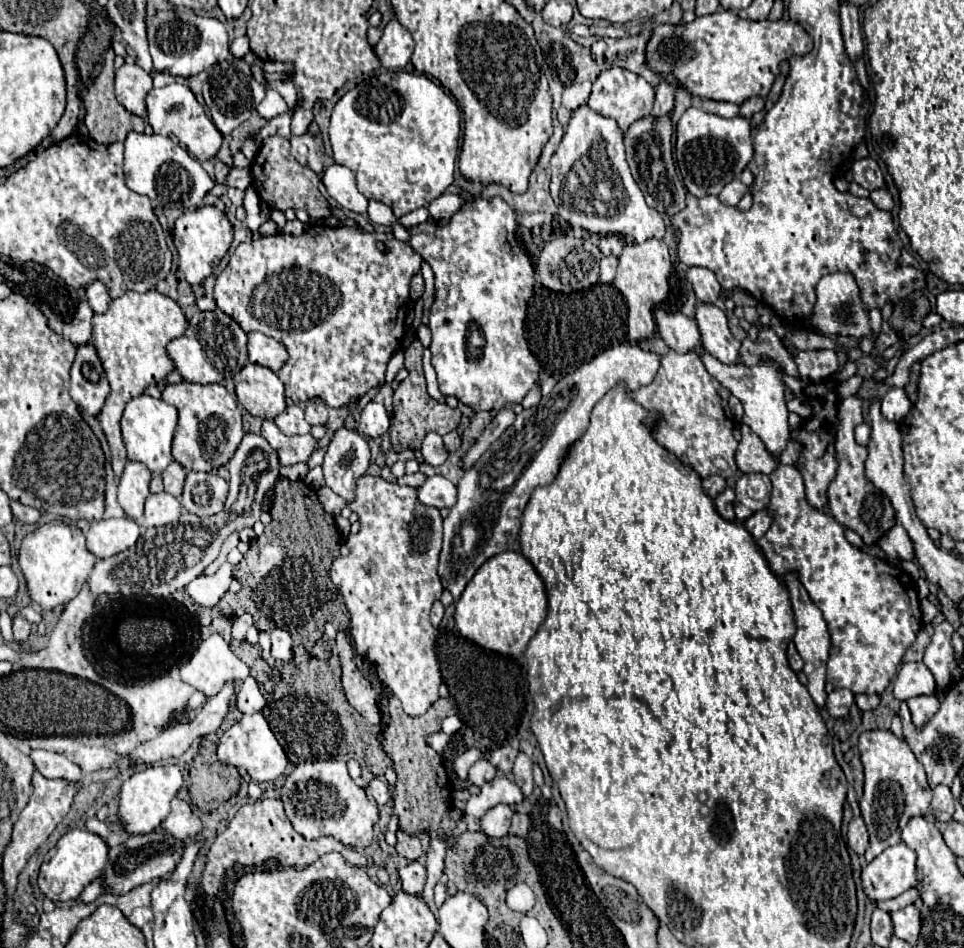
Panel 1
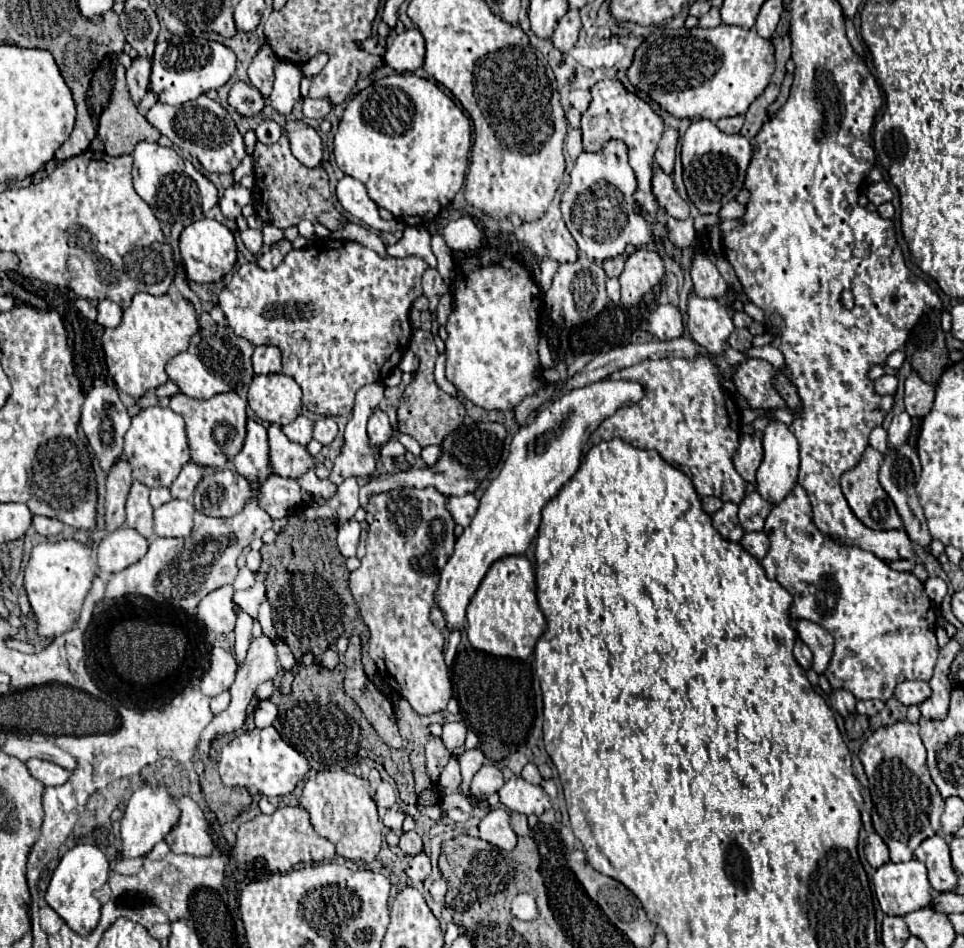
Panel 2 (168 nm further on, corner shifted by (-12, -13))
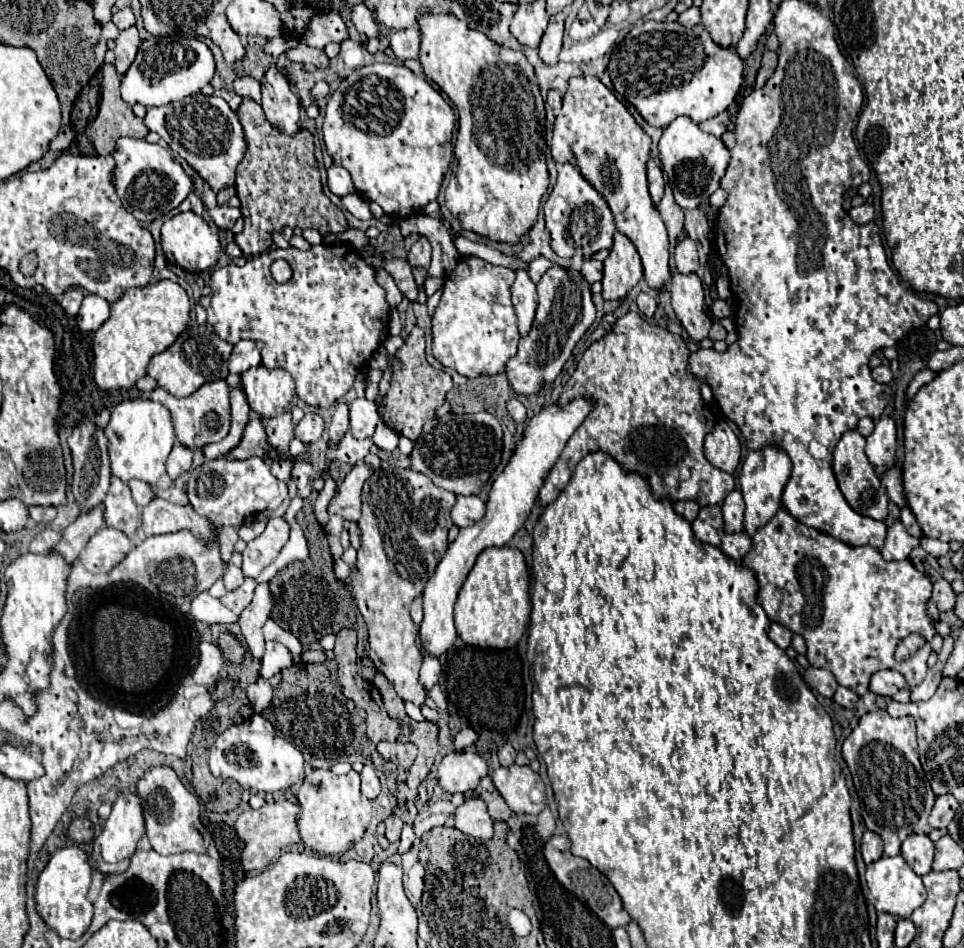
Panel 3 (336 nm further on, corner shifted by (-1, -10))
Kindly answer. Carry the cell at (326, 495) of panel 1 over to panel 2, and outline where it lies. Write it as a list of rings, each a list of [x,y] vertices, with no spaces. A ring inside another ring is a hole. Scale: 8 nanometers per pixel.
[[[433,487],[425,489],[393,489],[387,493],[377,493],[369,497],[365,507],[367,513],[375,517],[369,529],[367,539],[367,555],[361,559],[361,567],[351,573],[349,589],[355,597],[355,603],[361,611],[363,623],[369,627],[369,657],[375,661],[379,675],[403,697],[411,703],[411,707],[419,715],[431,715],[437,711],[445,711],[447,703],[453,695],[451,679],[445,665],[445,637],[429,619],[431,609],[435,607],[435,593],[439,575],[449,561],[455,545],[453,527],[455,521],[445,509],[447,497],[441,495]]]

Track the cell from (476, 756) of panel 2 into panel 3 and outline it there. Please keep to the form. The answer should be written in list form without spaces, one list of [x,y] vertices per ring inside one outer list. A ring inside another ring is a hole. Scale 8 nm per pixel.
[[[462,726],[456,734],[456,740],[454,740],[454,746],[456,746],[456,752],[464,752],[466,748],[470,748],[474,742],[476,742],[476,732],[470,728],[470,726]]]

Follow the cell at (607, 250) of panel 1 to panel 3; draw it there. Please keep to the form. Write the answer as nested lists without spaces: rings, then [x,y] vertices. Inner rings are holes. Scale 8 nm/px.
[[[588,260],[588,262],[584,262],[584,266],[582,266],[582,276],[590,282],[590,284],[594,284],[594,282],[600,282],[602,280],[602,262],[598,262],[598,260]]]

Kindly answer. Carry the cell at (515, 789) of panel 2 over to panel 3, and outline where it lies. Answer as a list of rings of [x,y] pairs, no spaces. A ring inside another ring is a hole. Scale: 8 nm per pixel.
[[[518,764],[500,766],[492,772],[492,782],[514,814],[540,814],[546,806],[544,782],[542,782],[540,774],[534,772],[530,766],[518,766]]]

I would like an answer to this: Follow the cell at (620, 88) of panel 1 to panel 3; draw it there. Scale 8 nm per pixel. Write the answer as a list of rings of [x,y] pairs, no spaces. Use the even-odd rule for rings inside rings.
[[[596,76],[570,78],[568,90],[562,98],[562,108],[554,120],[550,152],[554,162],[574,164],[578,172],[594,184],[612,210],[616,230],[628,236],[636,246],[642,258],[644,282],[654,290],[666,290],[672,278],[668,268],[668,234],[656,206],[650,200],[646,182],[650,136]]]

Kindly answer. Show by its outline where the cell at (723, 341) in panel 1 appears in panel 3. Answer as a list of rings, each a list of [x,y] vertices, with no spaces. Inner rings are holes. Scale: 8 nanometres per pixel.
[[[676,272],[672,276],[670,294],[674,312],[680,318],[686,332],[692,336],[692,340],[700,342],[702,338],[707,338],[712,320],[706,316],[702,280],[696,274]]]

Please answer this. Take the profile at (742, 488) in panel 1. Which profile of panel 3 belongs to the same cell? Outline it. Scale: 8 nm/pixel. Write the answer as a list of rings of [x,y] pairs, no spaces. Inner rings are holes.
[[[738,490],[730,492],[722,504],[722,516],[724,516],[724,530],[728,534],[742,532],[742,520],[744,520],[744,500]]]

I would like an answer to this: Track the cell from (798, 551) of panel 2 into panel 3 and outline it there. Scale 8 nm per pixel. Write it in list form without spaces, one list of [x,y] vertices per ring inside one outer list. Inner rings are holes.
[[[780,508],[780,510],[776,512],[776,516],[774,516],[766,526],[758,528],[756,534],[752,536],[752,548],[750,548],[750,552],[744,556],[742,566],[748,568],[748,570],[754,570],[754,572],[756,572],[756,580],[758,580],[756,602],[766,610],[768,618],[770,618],[772,622],[780,622],[780,624],[784,624],[784,626],[790,628],[794,634],[800,634],[800,636],[806,640],[806,658],[808,658],[810,666],[814,666],[814,668],[820,666],[820,668],[830,670],[830,672],[836,676],[836,680],[838,680],[840,686],[846,686],[846,688],[850,688],[852,692],[856,692],[858,696],[862,696],[864,692],[868,692],[870,676],[872,676],[874,672],[878,672],[878,670],[884,670],[884,668],[898,670],[898,672],[906,678],[906,682],[908,682],[910,688],[918,686],[918,684],[924,680],[926,670],[928,670],[926,660],[928,660],[928,656],[930,656],[930,652],[932,652],[930,646],[922,646],[920,652],[918,652],[916,656],[912,656],[910,660],[906,660],[906,662],[896,662],[896,660],[894,660],[894,648],[896,648],[898,640],[902,640],[904,636],[908,636],[908,634],[920,634],[922,638],[928,638],[928,636],[924,636],[924,634],[938,634],[936,624],[932,622],[932,618],[930,618],[928,612],[926,612],[926,604],[928,604],[928,600],[930,600],[930,592],[932,592],[930,576],[928,576],[926,572],[920,572],[920,570],[918,570],[908,558],[906,558],[906,560],[900,560],[900,562],[888,562],[888,560],[882,558],[882,554],[880,554],[878,548],[874,548],[874,546],[858,546],[858,548],[848,546],[848,544],[836,540],[836,538],[830,536],[830,534],[818,532],[816,528],[810,528],[810,526],[804,526],[802,522],[798,522],[796,518],[792,518],[788,510]]]

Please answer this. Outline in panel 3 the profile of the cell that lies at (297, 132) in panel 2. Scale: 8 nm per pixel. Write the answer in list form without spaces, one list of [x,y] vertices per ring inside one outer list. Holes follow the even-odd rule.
[[[272,64],[262,76],[262,110],[270,124],[286,134],[294,134],[300,128],[300,104],[298,96],[292,92],[290,82],[280,74],[276,64]]]

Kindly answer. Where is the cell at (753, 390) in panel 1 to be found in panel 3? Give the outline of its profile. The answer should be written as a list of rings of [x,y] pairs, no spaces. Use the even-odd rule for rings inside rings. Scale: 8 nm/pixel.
[[[766,446],[766,448],[750,452],[746,456],[738,480],[740,480],[740,492],[746,502],[744,532],[748,536],[752,536],[758,528],[762,528],[762,524],[768,524],[770,516],[774,516],[774,512],[778,512],[780,498],[782,498],[784,486],[790,478],[790,472],[792,472],[792,462],[778,446]]]

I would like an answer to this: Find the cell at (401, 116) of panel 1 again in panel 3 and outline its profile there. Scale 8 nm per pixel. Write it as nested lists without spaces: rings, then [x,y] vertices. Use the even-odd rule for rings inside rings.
[[[374,62],[356,68],[332,92],[326,106],[322,134],[328,154],[336,164],[344,166],[352,174],[356,190],[370,202],[382,206],[382,210],[388,216],[406,218],[416,214],[430,200],[436,200],[444,174],[448,172],[450,162],[454,158],[452,152],[454,124],[456,116],[452,106],[424,78],[416,76],[410,68],[402,64]]]

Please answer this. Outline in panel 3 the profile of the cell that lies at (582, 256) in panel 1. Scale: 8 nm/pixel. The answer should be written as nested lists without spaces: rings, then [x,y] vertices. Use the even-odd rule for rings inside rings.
[[[560,266],[548,268],[538,282],[538,296],[540,300],[534,324],[528,336],[520,338],[516,356],[506,362],[506,378],[510,382],[510,390],[524,396],[538,394],[542,388],[548,388],[554,382],[554,378],[570,358],[576,342],[584,336],[584,332],[596,318],[596,308],[590,298],[590,284],[580,272],[564,270]]]

